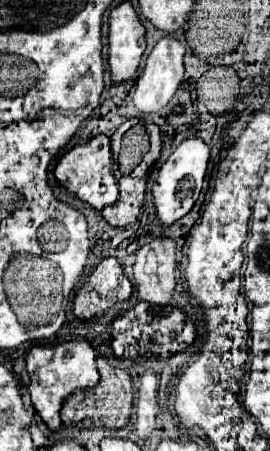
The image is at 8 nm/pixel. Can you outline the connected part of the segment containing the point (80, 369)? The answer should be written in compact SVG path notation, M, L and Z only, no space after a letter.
M85 338L61 342L57 346L33 346L27 354L27 372L31 376L29 394L33 408L49 426L49 430L59 430L61 404L73 390L91 388L99 382L99 372L95 368L95 350Z

